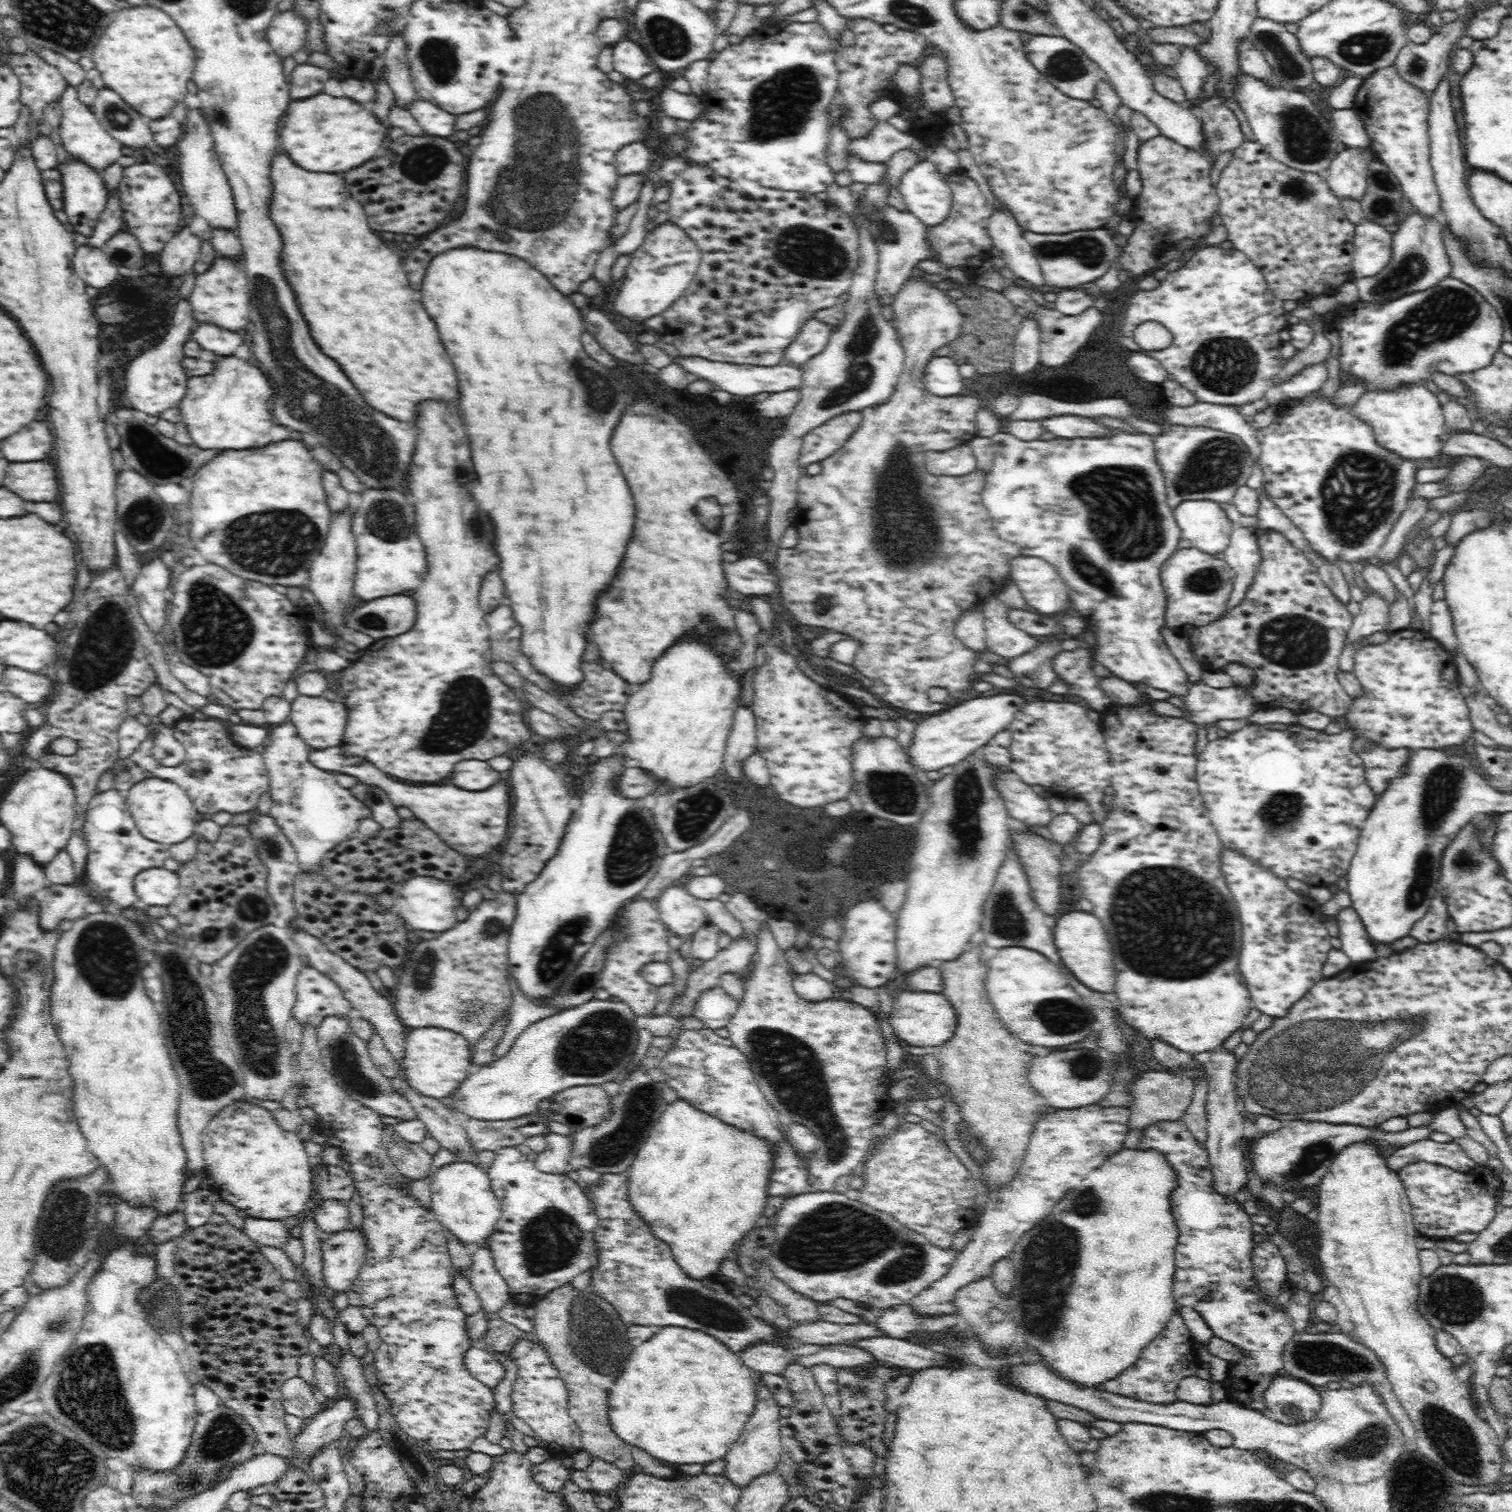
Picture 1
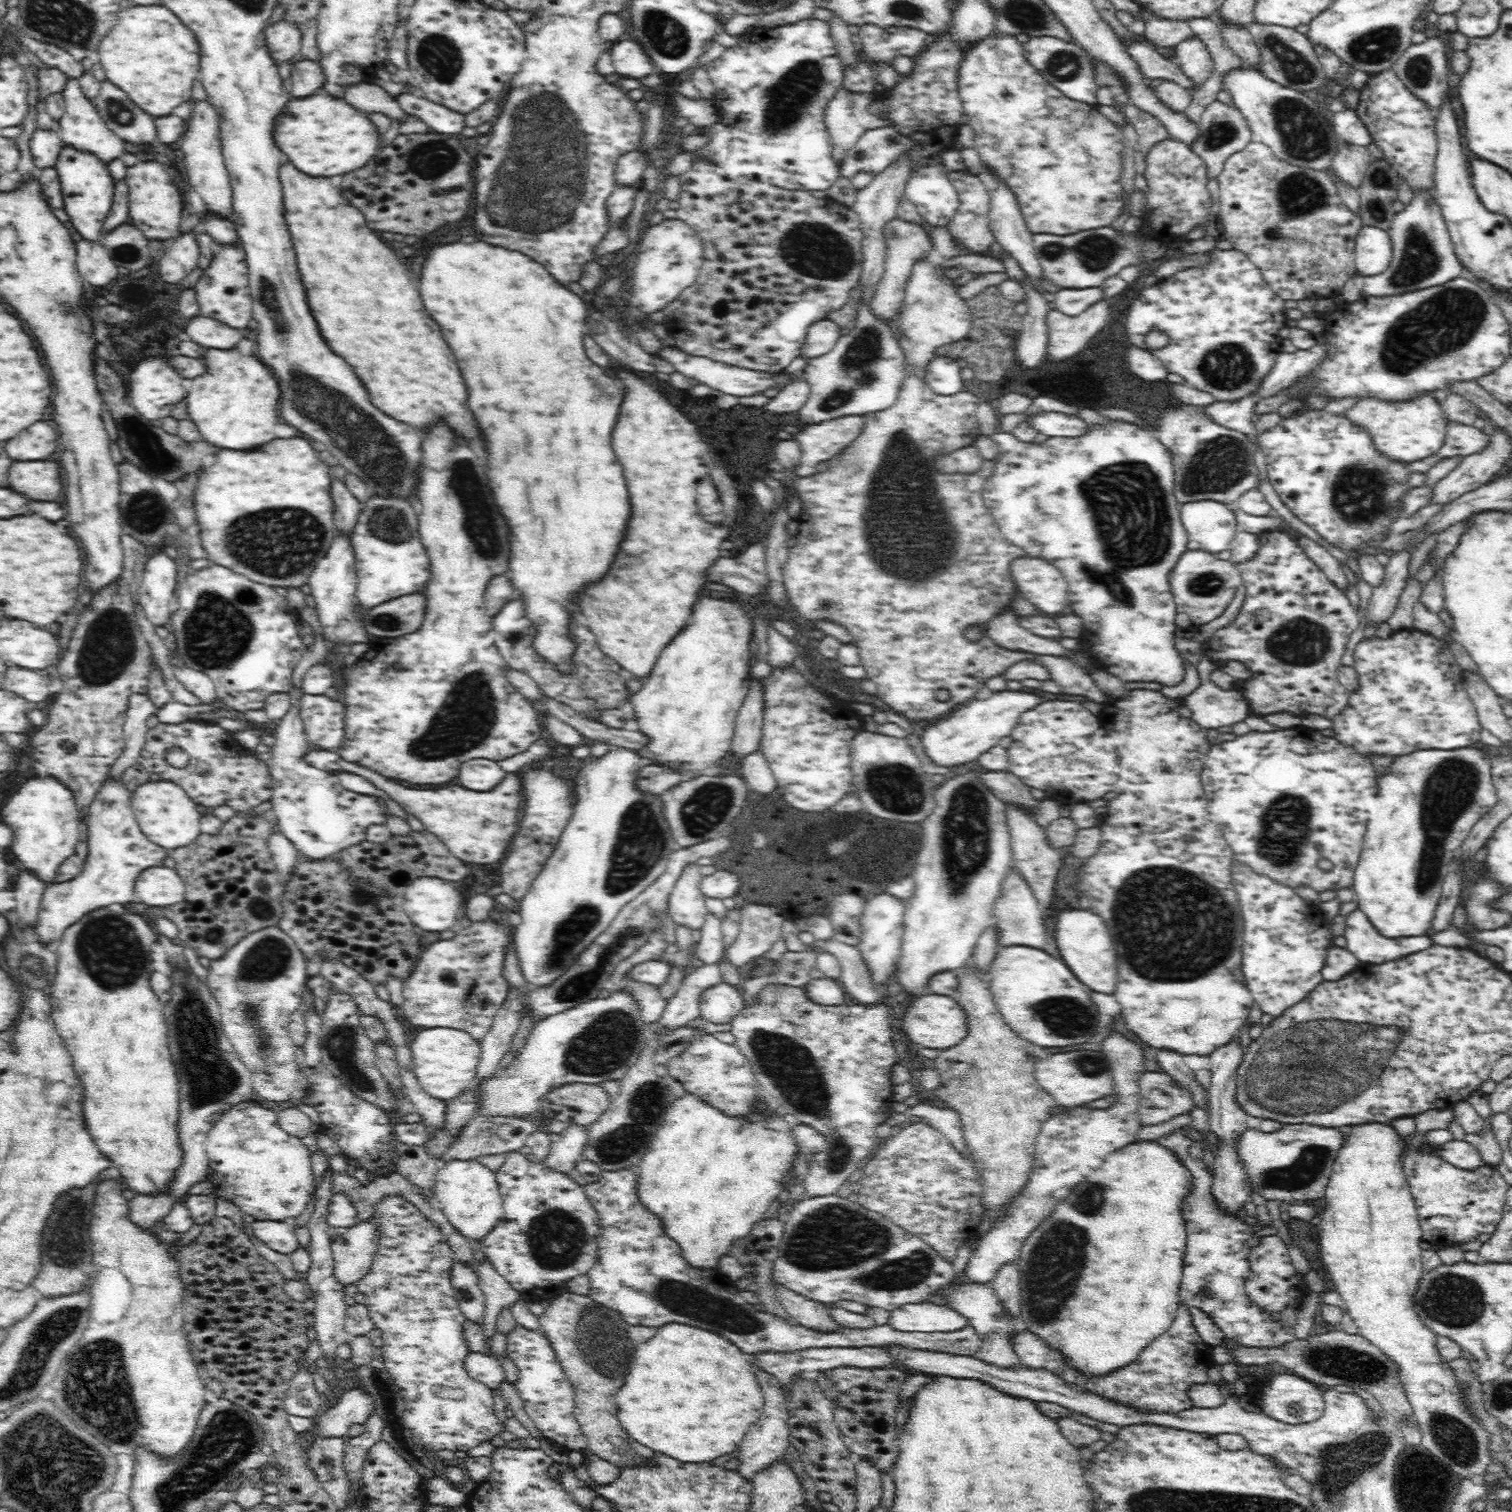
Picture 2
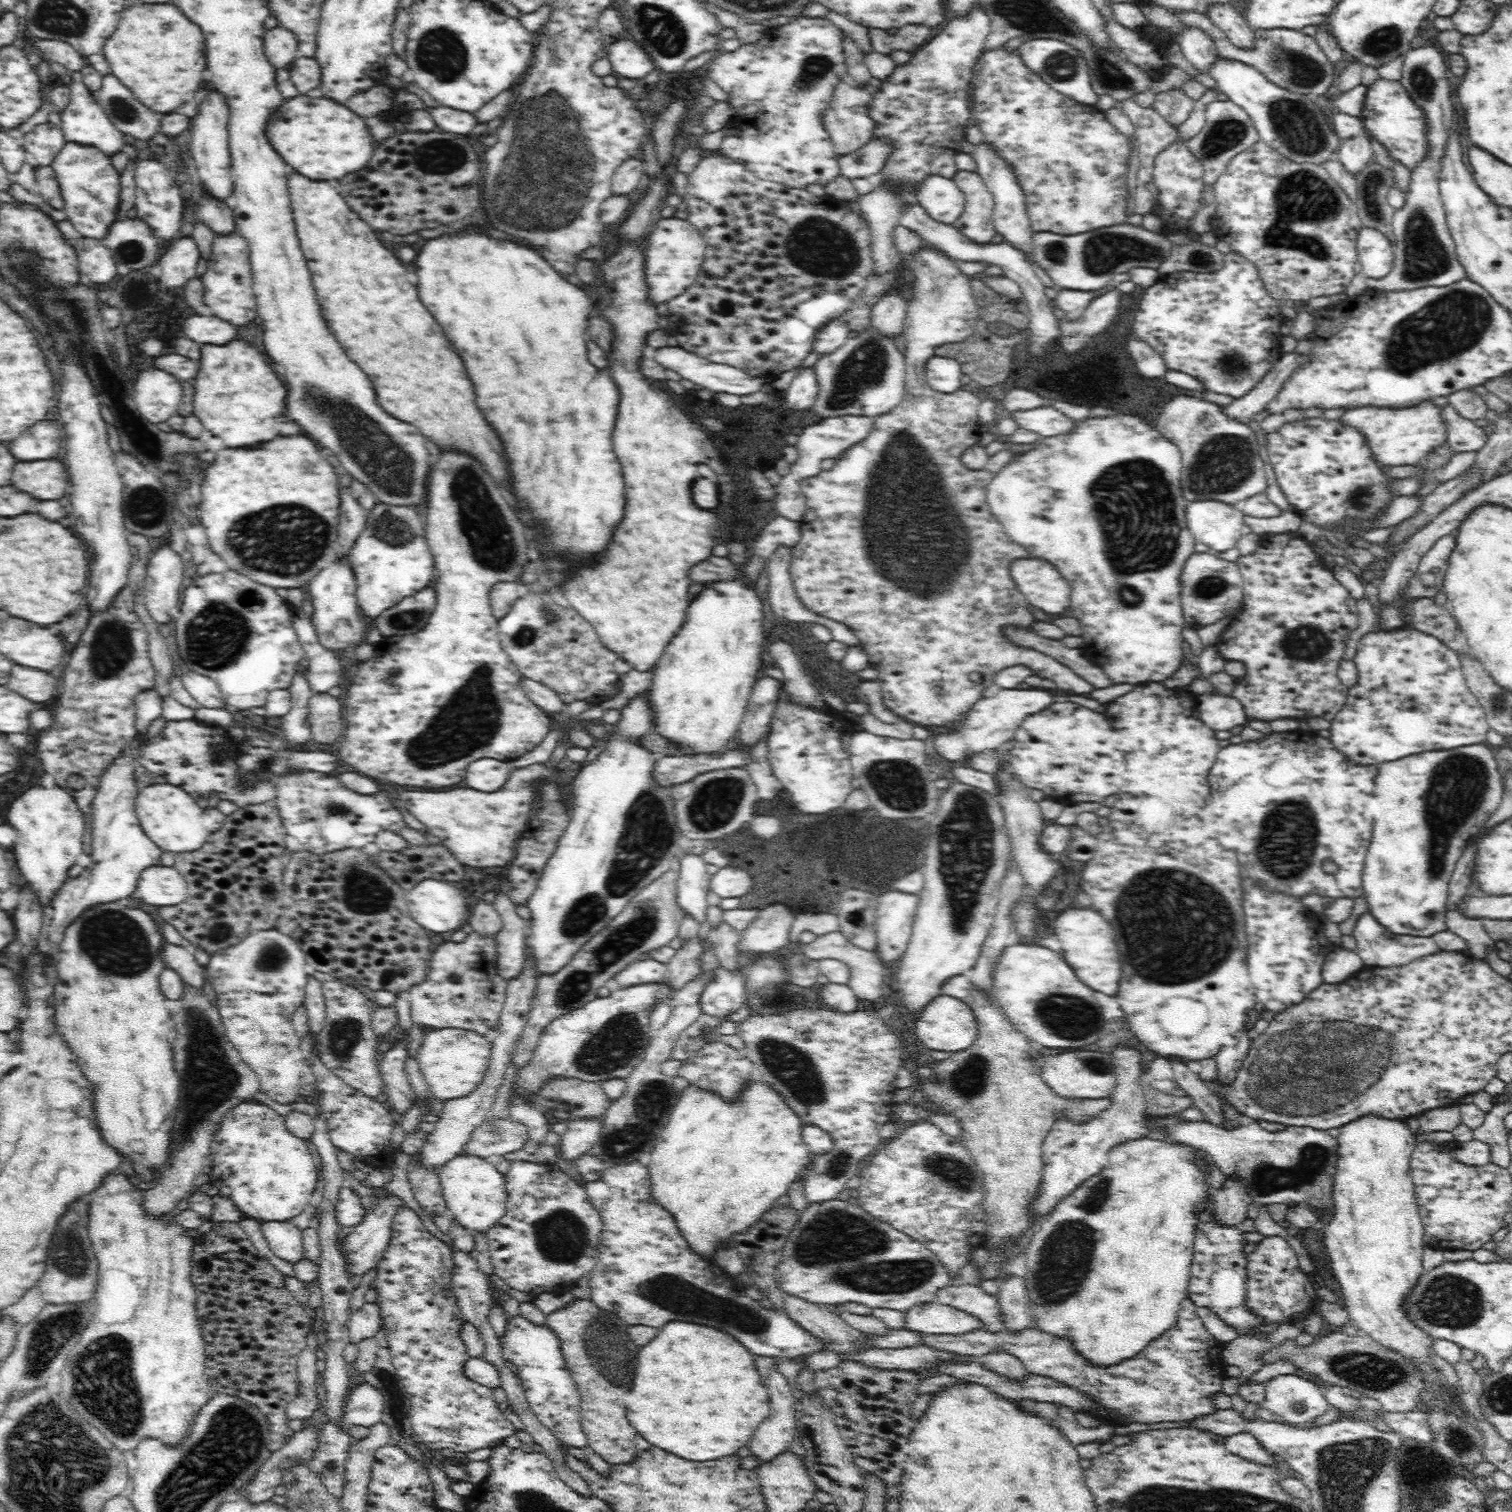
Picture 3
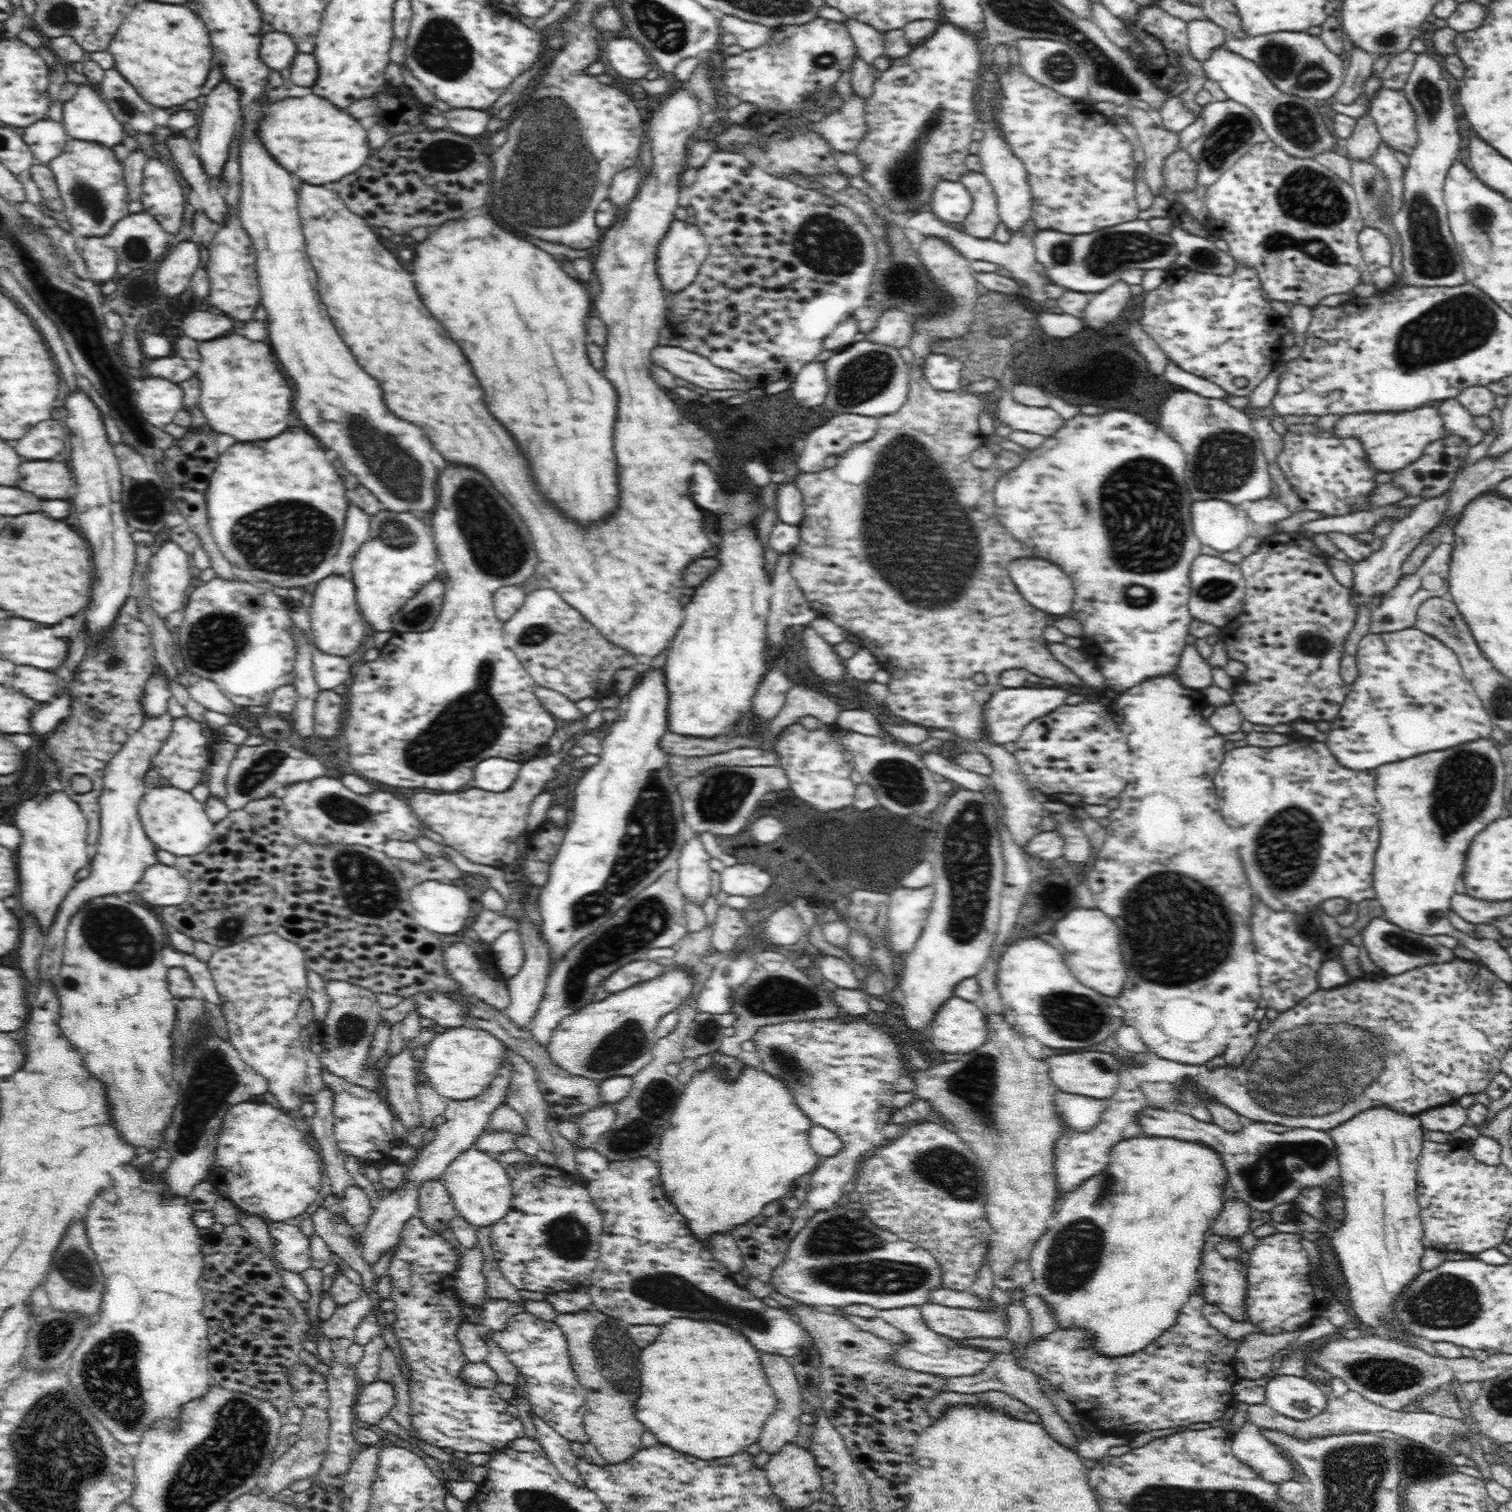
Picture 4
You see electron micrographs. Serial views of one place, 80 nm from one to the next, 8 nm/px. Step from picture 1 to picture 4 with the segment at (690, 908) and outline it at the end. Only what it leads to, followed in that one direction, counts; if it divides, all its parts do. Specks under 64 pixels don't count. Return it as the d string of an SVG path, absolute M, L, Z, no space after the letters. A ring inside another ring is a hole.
M690 835L681 848L676 867L678 870L677 883L685 900L703 904L711 894L710 874L713 870L708 863L710 858L700 837Z

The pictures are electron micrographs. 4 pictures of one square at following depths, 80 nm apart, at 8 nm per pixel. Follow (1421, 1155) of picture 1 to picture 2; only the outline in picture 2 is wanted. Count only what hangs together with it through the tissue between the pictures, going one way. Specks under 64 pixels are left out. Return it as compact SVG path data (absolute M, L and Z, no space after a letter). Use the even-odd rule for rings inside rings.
M1466 1141L1448 1142L1444 1146L1432 1146L1427 1143L1423 1143L1427 1150L1435 1152L1438 1156L1441 1156L1444 1160L1447 1160L1450 1164L1457 1166L1464 1170L1476 1170L1486 1164L1480 1156L1479 1149Z

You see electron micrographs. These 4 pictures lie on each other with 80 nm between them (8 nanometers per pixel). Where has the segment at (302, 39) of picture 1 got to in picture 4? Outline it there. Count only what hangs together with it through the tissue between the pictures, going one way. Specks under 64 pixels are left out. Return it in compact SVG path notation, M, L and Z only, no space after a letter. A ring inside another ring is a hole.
M270 32L262 36L259 49L261 62L272 71L284 70L293 62L294 56L299 53L292 38L282 32Z

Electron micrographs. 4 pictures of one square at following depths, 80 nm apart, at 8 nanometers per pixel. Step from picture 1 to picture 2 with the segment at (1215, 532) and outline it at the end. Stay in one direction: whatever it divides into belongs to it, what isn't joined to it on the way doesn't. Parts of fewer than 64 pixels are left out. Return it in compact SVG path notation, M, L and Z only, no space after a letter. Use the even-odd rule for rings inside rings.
M1215 500L1187 502L1179 516L1186 529L1188 541L1198 542L1203 551L1220 553L1231 548L1238 534L1235 507Z

